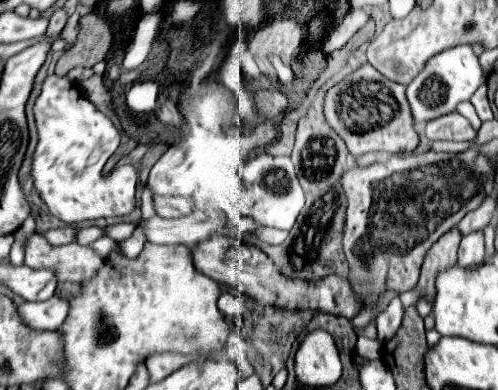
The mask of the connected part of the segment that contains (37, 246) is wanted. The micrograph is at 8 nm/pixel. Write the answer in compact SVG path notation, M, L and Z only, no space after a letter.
M33 234L27 244L25 245L25 259L24 264L35 270L47 268L55 272L57 282L85 282L89 278L93 278L97 274L97 270L103 264L103 258L93 252L89 246L79 246L79 244L63 244L63 246L51 246L41 234Z

